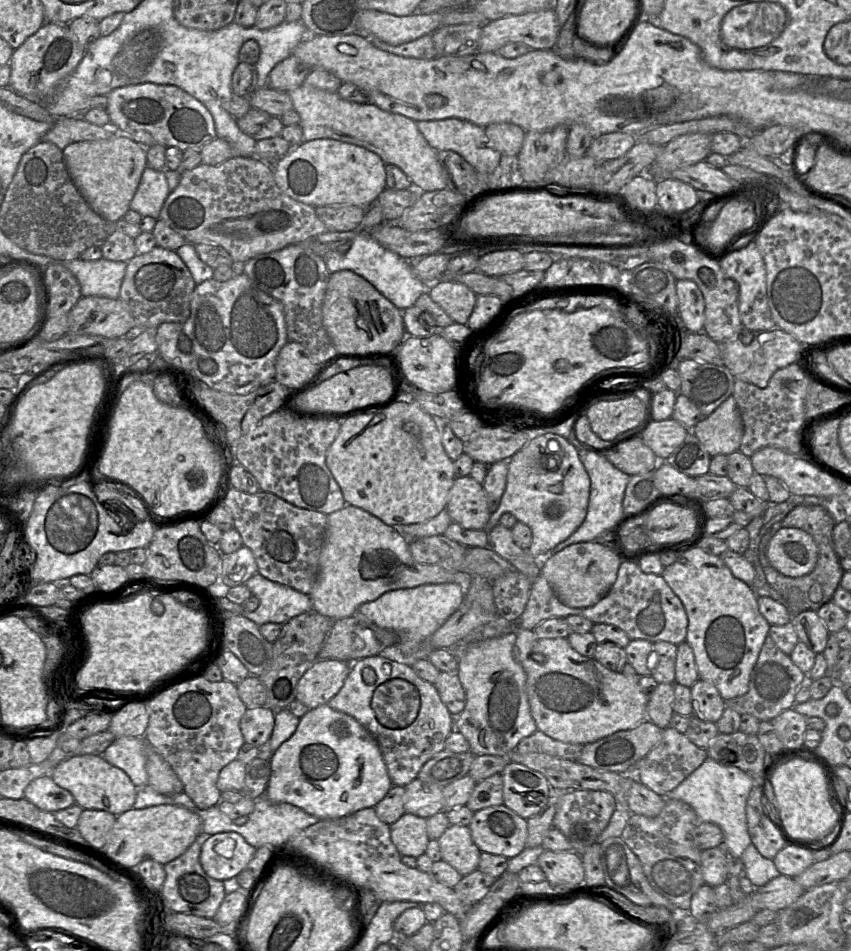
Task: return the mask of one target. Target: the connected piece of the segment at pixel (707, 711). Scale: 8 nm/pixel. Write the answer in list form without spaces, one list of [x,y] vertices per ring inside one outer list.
[[[698,679],[691,688],[693,716],[716,723],[725,709],[725,700],[710,682]]]

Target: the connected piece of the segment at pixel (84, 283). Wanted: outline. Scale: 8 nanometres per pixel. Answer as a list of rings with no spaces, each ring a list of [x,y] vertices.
[[[78,258],[71,261],[61,261],[61,263],[77,278],[82,297],[119,298],[127,262],[111,261],[104,258],[84,261]]]

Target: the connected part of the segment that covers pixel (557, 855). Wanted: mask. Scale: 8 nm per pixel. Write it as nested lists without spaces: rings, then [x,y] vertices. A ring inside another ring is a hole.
[[[544,850],[537,865],[545,873],[548,881],[564,886],[584,883],[584,867],[581,856],[575,851]]]

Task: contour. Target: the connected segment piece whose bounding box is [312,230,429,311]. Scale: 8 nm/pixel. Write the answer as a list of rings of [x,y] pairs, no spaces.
[[[327,231],[312,239],[317,239],[324,244],[350,240],[351,247],[347,253],[341,254],[329,250],[323,257],[328,271],[331,274],[341,270],[355,272],[370,282],[384,297],[402,311],[413,306],[421,294],[428,292],[429,287],[415,275],[412,262],[384,248],[371,237],[370,231]]]

